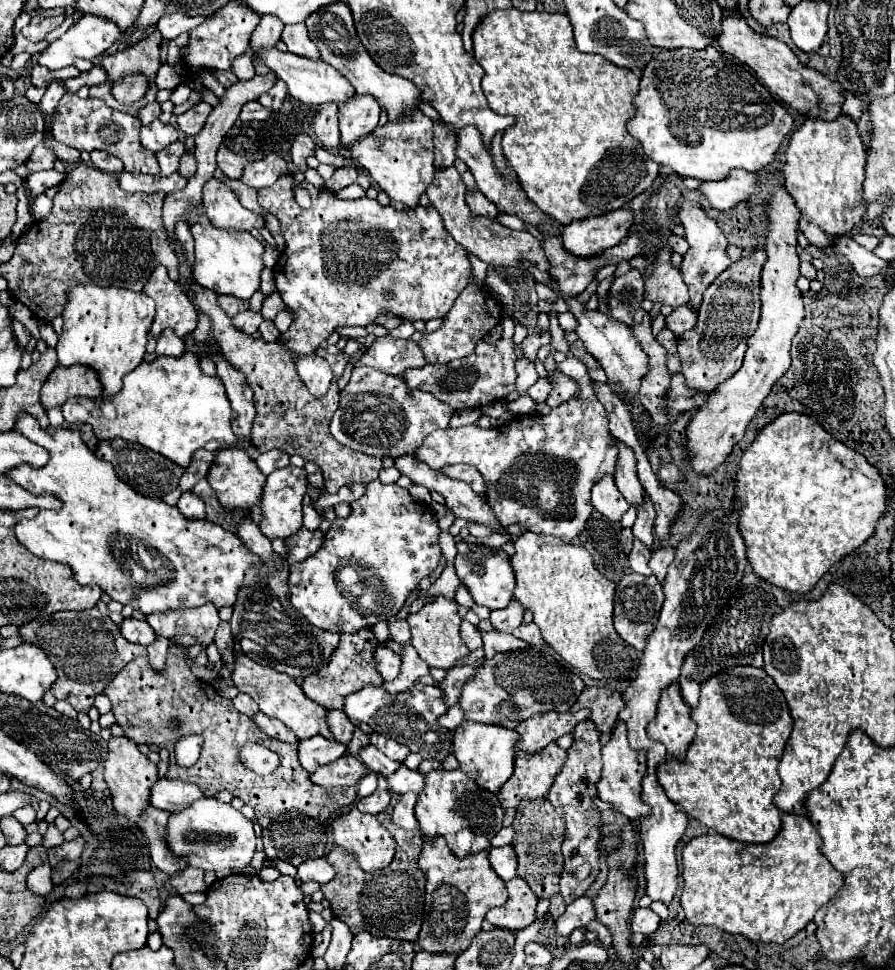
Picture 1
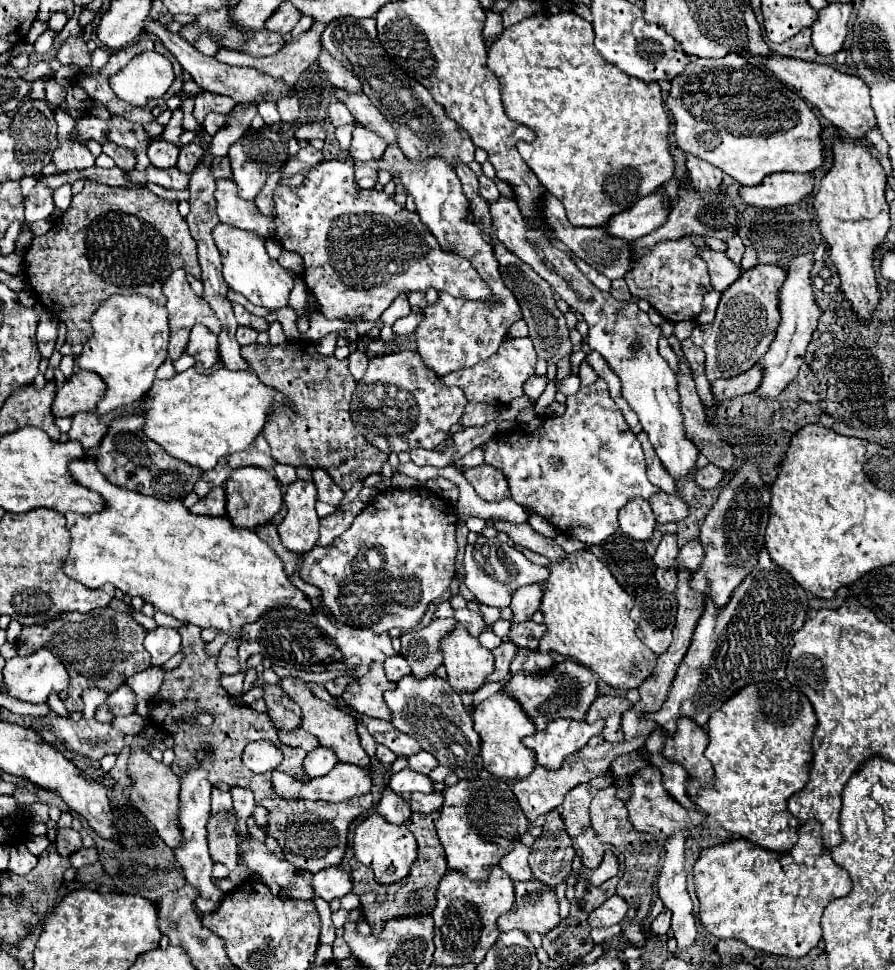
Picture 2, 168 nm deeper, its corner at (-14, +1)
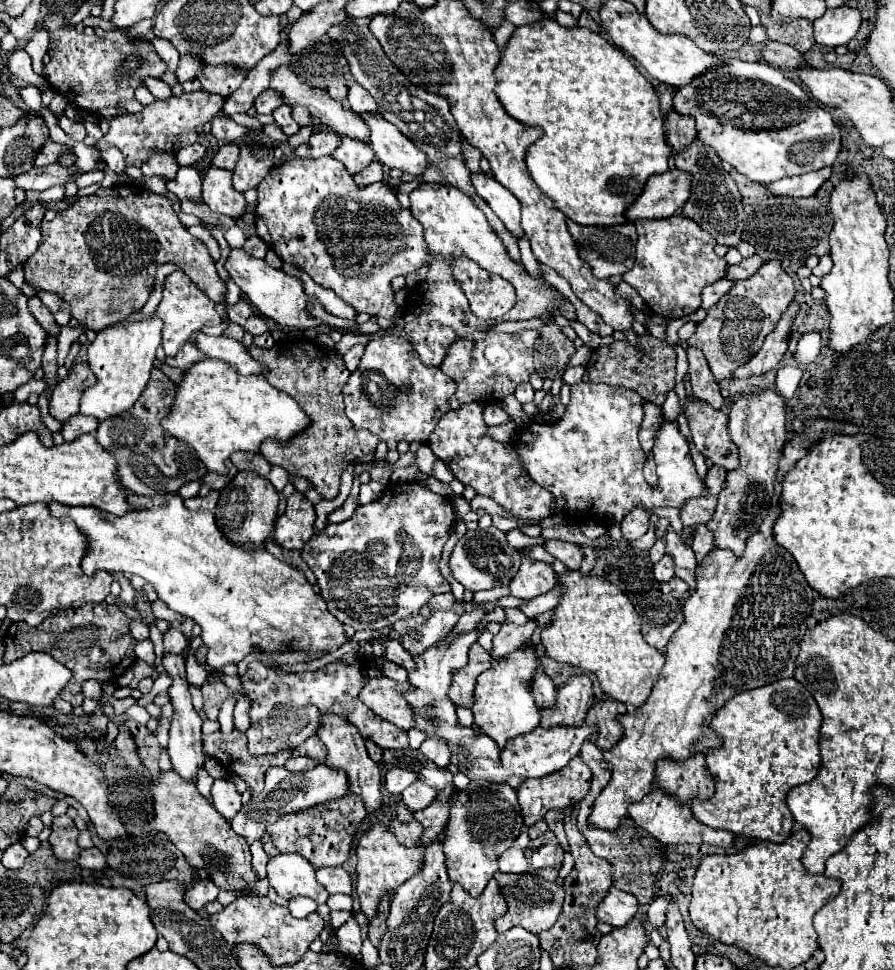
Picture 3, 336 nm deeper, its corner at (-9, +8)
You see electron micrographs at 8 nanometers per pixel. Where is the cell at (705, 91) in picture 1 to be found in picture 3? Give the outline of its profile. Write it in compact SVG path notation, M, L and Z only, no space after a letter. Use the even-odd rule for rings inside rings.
M726 59L724 63L694 77L690 85L682 85L674 93L674 111L696 121L700 141L710 145L718 157L728 161L738 173L762 185L832 165L840 151L840 131L826 109L812 101L796 81L766 63L748 63L740 59Z

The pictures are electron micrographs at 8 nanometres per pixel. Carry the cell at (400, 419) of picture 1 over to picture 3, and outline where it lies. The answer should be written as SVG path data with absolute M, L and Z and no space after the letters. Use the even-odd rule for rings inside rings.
M384 335L366 345L358 369L350 375L342 389L346 415L358 429L368 429L380 441L420 441L426 443L442 415L450 411L448 399L456 393L456 381L440 369L430 369L420 363L414 347L398 337Z

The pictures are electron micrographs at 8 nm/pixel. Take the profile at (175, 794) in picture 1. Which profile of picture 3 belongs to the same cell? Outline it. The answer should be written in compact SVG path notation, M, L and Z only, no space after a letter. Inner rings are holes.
M226 779L214 781L214 785L212 785L212 805L226 821L232 821L236 817L242 803L240 803L240 793L236 791L232 781L226 781Z

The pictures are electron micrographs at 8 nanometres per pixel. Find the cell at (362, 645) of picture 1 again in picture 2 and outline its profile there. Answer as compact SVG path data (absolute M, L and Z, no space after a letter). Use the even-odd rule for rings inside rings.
M371 664L371 672L349 684L343 692L343 700L361 714L371 718L383 718L391 722L391 710L383 700L383 692L393 690L395 684L385 678L381 664Z

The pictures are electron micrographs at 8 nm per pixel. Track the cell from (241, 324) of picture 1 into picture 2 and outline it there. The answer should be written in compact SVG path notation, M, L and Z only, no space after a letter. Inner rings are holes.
M243 326L237 328L237 342L239 342L241 346L255 344L255 340L257 340L257 332L255 332L253 328L243 328Z

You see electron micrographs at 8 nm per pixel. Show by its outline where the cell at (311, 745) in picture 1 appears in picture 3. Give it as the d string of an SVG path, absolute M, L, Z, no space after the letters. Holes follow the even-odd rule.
M298 755L298 757L290 757L286 761L286 769L294 769L294 771L308 771L314 769L318 765L316 759L308 757L308 755Z

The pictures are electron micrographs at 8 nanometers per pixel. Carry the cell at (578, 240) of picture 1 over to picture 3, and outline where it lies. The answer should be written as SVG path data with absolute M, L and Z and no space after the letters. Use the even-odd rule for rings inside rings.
M674 169L662 175L652 175L636 203L626 209L626 221L640 219L664 219L682 211L682 205L690 197L690 175Z

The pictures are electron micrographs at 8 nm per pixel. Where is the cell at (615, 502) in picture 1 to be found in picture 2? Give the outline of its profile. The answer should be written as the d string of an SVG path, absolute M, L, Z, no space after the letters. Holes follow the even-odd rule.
M633 498L619 512L619 524L627 536L631 536L639 542L649 540L649 536L653 534L653 528L655 528L655 516L653 516L649 502L645 502L643 498Z

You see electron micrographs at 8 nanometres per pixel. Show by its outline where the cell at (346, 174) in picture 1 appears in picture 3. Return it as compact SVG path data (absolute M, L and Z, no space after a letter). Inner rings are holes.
M372 161L366 169L362 169L360 173L354 175L354 181L358 185L370 185L370 183L376 183L376 181L382 181L384 179L384 169L378 161Z

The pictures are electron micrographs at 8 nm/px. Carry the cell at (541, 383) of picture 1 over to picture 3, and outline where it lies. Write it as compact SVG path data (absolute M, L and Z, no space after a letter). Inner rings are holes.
M572 367L572 369L566 369L566 373L564 373L564 377L562 377L562 383L574 385L574 383L582 381L582 375L584 375L584 373L586 373L584 367Z

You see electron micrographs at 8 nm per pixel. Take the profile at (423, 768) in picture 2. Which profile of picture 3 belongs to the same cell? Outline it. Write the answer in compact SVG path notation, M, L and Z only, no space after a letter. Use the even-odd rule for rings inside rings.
M426 739L420 749L420 755L424 755L426 759L430 759L434 765L438 767L446 767L450 763L450 749L446 749L444 741L434 741L434 739Z

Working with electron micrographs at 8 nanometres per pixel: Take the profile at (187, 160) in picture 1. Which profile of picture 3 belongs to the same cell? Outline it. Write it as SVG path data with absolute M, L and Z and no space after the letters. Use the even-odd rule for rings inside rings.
M224 143L224 145L216 151L216 155L214 155L214 159L212 159L212 165L214 165L214 167L220 167L220 169L232 171L234 165L236 165L236 161L238 161L238 145L236 145L236 143Z

